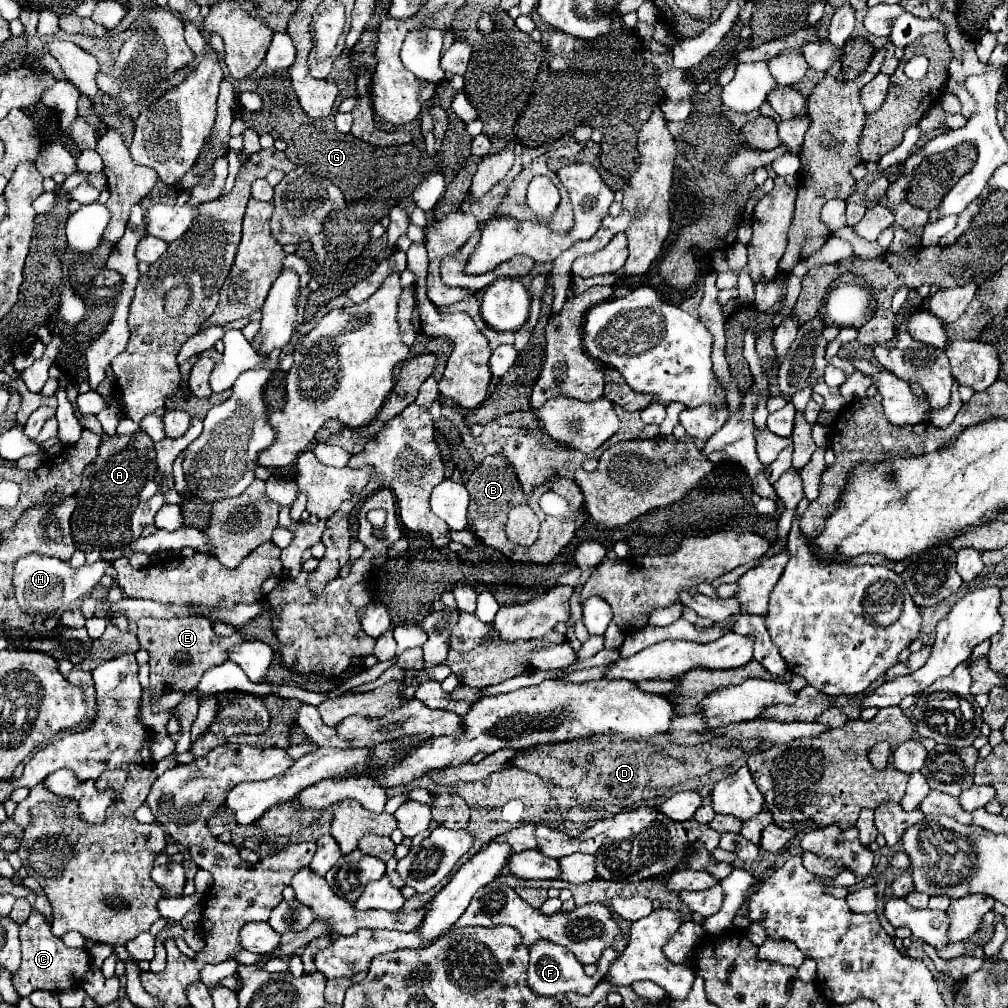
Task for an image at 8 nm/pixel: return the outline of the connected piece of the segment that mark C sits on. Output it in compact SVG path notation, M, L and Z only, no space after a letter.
M32 912L30 918L20 926L22 940L22 962L16 974L12 974L12 984L20 996L28 996L34 990L62 992L66 988L74 988L84 980L84 974L90 970L90 958L84 948L68 948L60 938L56 938L44 916L40 912Z

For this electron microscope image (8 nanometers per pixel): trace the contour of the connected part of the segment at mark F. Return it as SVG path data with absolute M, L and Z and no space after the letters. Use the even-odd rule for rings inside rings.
M536 942L536 946L530 948L530 966L528 966L528 986L538 996L558 996L558 994L590 994L594 986L600 982L598 972L590 978L584 974L582 964L576 960L574 954L568 954L564 946L556 946L554 942Z

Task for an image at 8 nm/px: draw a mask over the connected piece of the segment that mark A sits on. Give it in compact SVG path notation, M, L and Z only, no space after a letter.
M138 430L136 436L108 436L94 458L92 464L86 466L82 486L76 492L76 510L72 514L72 538L78 550L82 552L92 552L92 550L110 550L110 544L114 540L114 548L122 548L134 540L132 530L130 530L130 516L136 510L138 494L144 488L148 480L154 480L158 472L156 464L156 452L154 452L154 442L144 430Z

